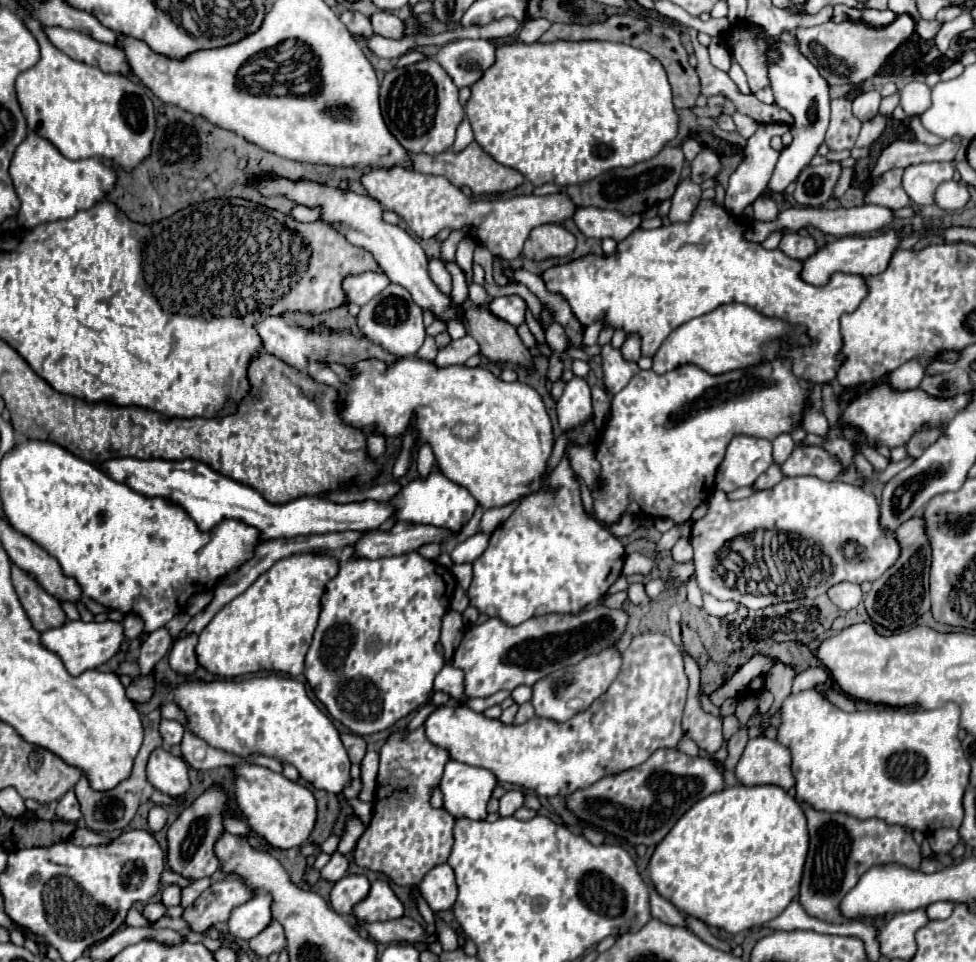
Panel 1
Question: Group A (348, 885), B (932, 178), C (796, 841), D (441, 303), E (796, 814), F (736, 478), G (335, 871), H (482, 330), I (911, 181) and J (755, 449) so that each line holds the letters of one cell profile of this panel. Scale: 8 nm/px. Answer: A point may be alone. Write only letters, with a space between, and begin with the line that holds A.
A
B I
C E
D
F J
G
H

